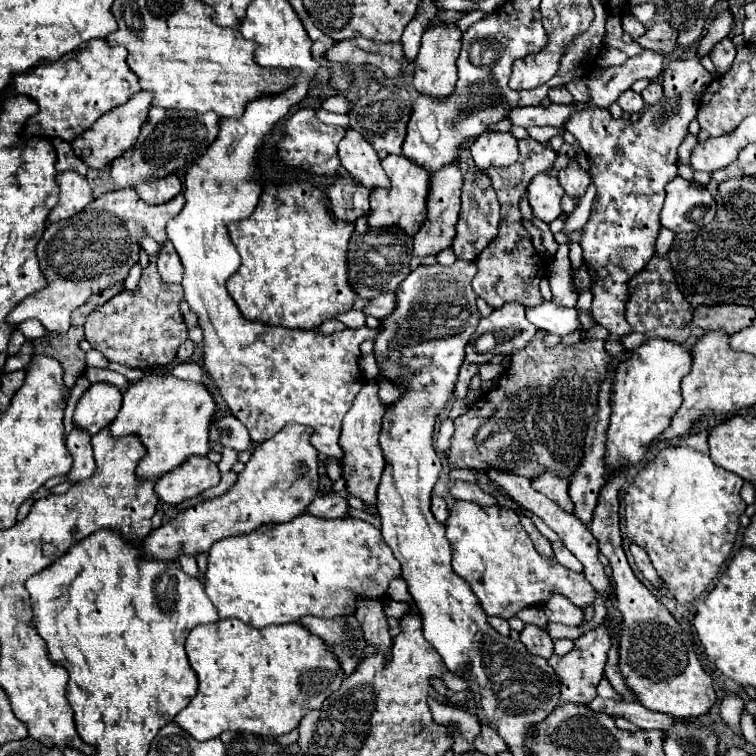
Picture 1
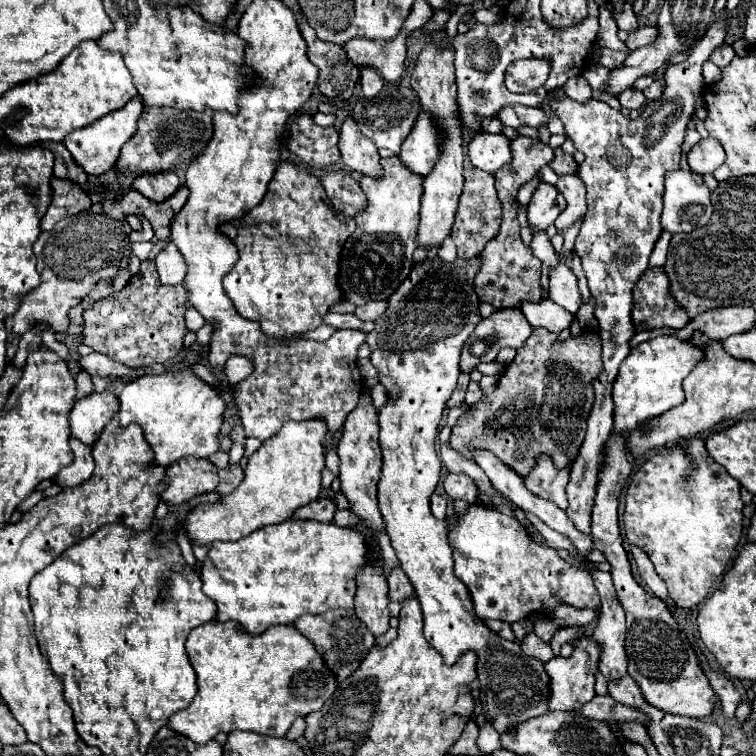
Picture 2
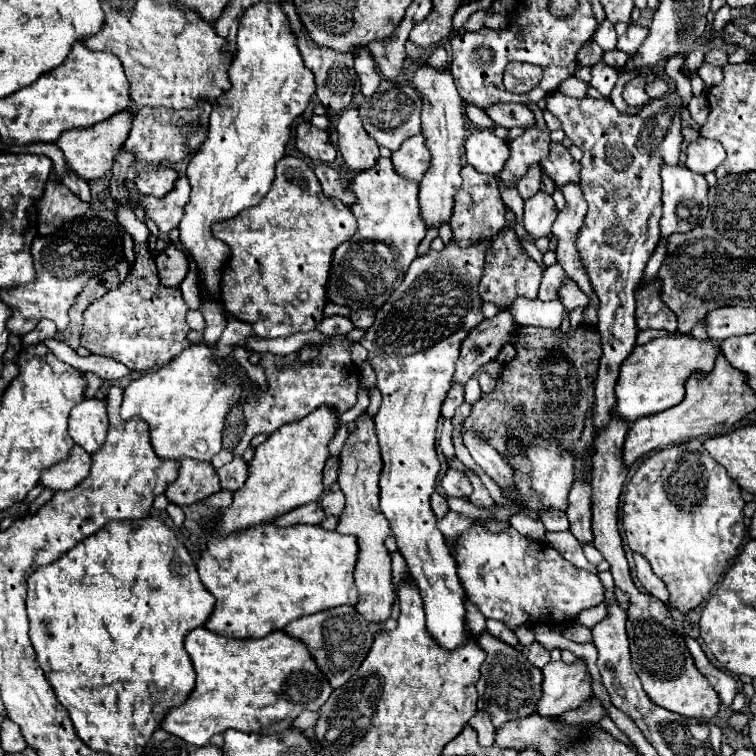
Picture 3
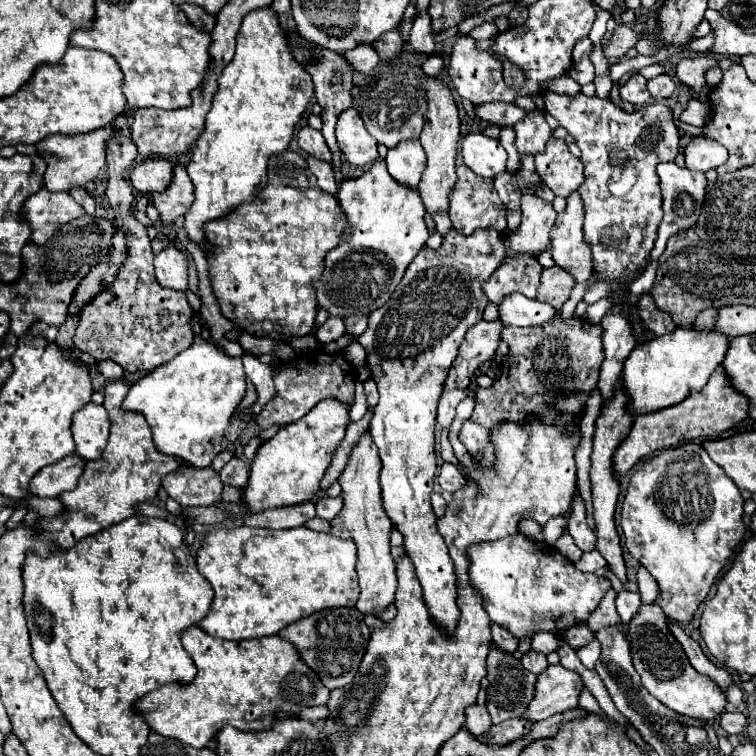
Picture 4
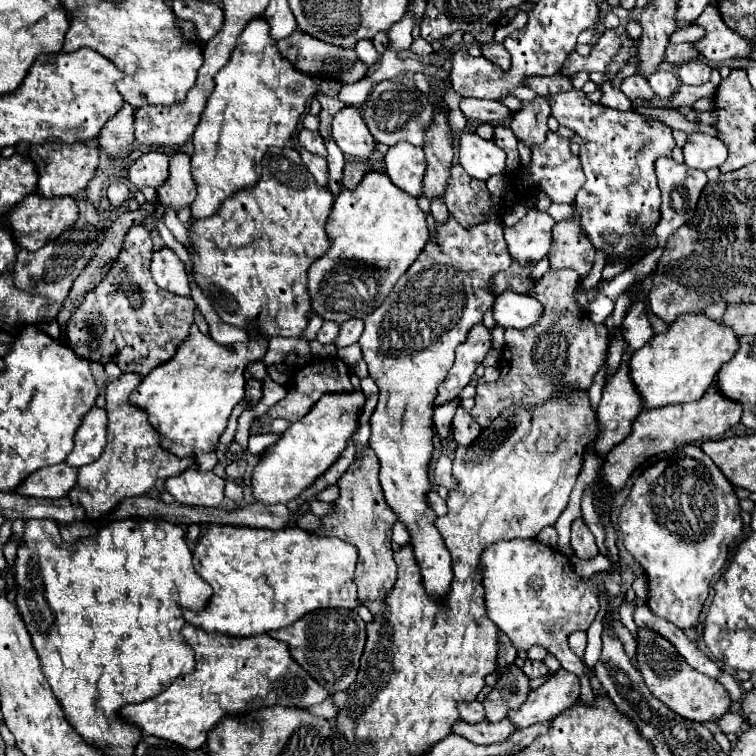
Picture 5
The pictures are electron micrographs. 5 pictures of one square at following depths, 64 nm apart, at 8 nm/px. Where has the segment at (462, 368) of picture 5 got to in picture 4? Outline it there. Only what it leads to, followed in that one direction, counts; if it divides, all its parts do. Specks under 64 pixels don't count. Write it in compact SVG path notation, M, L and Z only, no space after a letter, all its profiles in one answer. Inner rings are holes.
M496 318L492 322L480 320L476 326L472 326L466 332L466 338L460 344L460 352L458 352L458 356L450 368L448 380L444 384L446 390L452 390L452 388L466 390L468 388L476 368L482 362L488 362L494 358L496 348L502 340L502 328L504 328L504 324L500 322L500 318Z

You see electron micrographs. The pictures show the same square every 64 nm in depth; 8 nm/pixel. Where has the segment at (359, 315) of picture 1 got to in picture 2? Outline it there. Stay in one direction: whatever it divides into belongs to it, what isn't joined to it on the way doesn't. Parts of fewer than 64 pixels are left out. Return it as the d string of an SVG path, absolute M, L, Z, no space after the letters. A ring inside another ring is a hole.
M328 312L328 316L324 316L324 324L332 324L336 328L360 328L362 320L358 316L354 316L354 314Z

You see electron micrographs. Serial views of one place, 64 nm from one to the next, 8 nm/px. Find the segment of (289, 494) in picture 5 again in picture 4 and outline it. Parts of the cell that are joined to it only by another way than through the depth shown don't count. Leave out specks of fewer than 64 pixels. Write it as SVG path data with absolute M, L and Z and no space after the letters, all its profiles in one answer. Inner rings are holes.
M322 400L308 416L282 426L274 438L266 440L252 462L248 486L242 494L242 506L248 514L260 514L274 508L310 502L320 492L320 480L330 464L332 450L340 444L348 420L346 404L338 400Z

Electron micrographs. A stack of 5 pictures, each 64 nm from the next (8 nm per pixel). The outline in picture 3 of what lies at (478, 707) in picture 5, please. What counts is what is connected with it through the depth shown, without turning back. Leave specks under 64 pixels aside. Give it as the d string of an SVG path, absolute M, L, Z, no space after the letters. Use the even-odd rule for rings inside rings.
M478 710L476 716L472 716L472 720L468 722L476 734L478 734L478 744L480 746L494 746L494 736L496 736L496 728L490 722L490 716L486 710Z

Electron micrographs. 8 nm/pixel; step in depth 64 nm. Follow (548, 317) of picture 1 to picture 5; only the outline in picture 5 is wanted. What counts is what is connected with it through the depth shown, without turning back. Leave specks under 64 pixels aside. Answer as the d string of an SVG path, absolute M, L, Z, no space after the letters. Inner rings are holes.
M504 292L496 298L494 318L502 328L524 330L536 324L544 316L544 306L532 296L520 296L518 292Z

